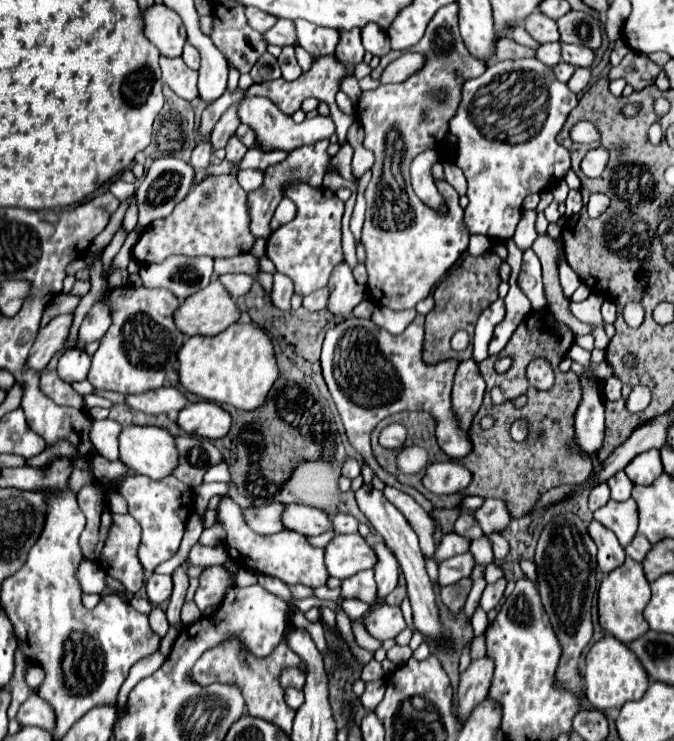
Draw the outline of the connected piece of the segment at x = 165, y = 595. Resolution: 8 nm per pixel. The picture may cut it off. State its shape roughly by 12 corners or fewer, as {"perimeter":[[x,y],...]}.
{"perimeter":[[152,574],[148,600],[158,606],[172,594],[172,578]]}

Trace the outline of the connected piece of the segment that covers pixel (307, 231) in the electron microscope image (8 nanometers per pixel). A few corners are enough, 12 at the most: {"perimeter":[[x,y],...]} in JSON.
{"perimeter":[[328,188],[286,192],[296,220],[268,258],[294,292],[326,288],[344,262],[344,202]]}

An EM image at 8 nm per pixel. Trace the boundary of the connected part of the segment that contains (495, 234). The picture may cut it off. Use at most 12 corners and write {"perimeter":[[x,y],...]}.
{"perimeter":[[536,58],[464,82],[470,234],[508,240],[570,170],[576,94]]}

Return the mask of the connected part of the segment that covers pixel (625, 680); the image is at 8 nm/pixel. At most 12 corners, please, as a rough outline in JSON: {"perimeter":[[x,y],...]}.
{"perimeter":[[614,636],[586,654],[586,698],[600,710],[640,700],[650,680]]}

